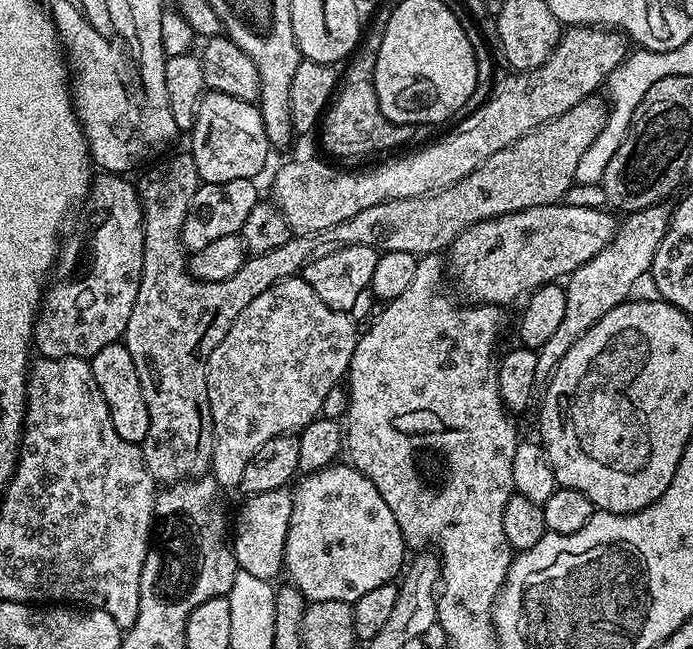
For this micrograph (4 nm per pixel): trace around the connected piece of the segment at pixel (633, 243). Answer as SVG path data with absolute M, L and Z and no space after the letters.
M663 203L627 213L619 221L619 228L609 245L566 277L566 318L562 318L558 331L537 351L538 366L534 366L537 390L548 387L557 366L562 358L566 358L566 350L570 350L570 346L574 346L574 342L578 342L578 338L582 338L582 334L602 318L602 314L610 314L614 306L629 299L633 295L632 287L651 273L654 254L658 254L658 246L672 221L672 211L667 203Z

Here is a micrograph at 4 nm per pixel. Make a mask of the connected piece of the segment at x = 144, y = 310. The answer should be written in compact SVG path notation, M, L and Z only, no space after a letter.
M598 94L587 96L577 106L572 106L565 114L552 119L543 126L526 133L510 146L498 150L490 158L478 166L466 178L454 182L454 186L434 192L430 196L406 198L405 200L387 200L378 202L378 206L366 206L354 218L342 222L338 226L330 226L313 236L293 235L278 250L268 250L266 254L249 255L246 267L238 270L234 278L226 278L226 282L202 282L195 280L186 267L186 249L180 240L182 222L186 218L186 210L194 198L194 194L202 183L198 170L194 166L191 154L184 156L165 155L161 164L156 164L141 180L138 180L138 195L144 211L144 257L142 258L142 278L138 286L138 298L134 298L134 310L130 310L130 322L126 322L126 330L122 342L130 350L130 358L134 358L134 370L138 370L138 382L142 382L142 398L146 398L146 410L150 410L150 430L146 430L146 438L142 445L146 470L153 481L161 485L178 484L182 480L199 478L209 471L212 462L212 415L210 402L206 394L206 365L210 354L214 354L214 346L226 338L230 326L234 326L234 318L279 280L289 280L291 276L300 276L304 268L320 258L322 254L333 252L342 246L370 246L377 253L405 251L414 257L421 258L432 253L443 253L470 226L478 222L508 213L515 213L534 206L559 203L563 196L575 183L578 163L598 138L605 120L608 117L607 101Z

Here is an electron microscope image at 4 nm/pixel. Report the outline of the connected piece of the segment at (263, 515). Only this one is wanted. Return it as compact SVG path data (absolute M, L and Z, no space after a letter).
M285 486L248 496L245 501L232 524L231 545L236 565L254 578L270 582L283 571L286 534L289 532L290 514L293 513L291 489Z

